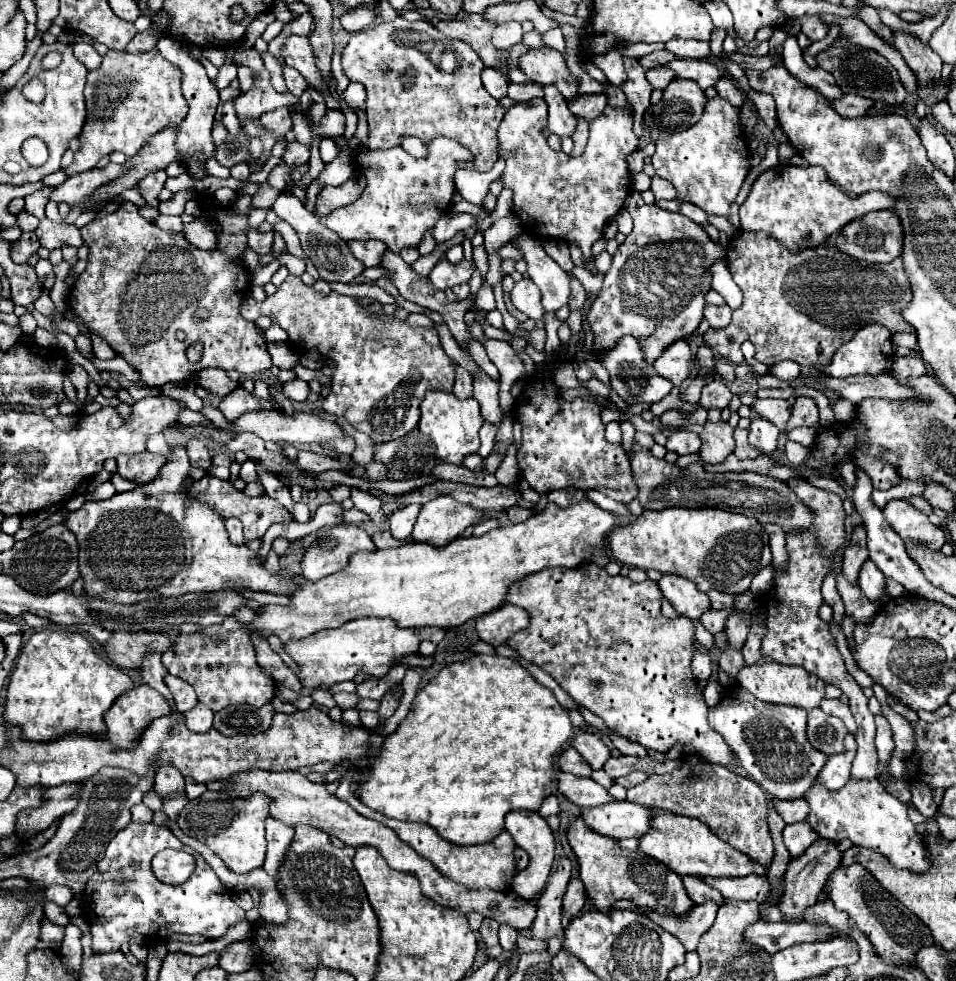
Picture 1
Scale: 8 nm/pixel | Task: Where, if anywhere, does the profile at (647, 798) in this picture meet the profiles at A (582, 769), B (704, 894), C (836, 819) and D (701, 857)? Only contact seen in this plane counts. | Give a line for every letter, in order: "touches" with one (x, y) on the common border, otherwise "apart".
A: apart
B: apart
C: apart
D: touches (714, 834)

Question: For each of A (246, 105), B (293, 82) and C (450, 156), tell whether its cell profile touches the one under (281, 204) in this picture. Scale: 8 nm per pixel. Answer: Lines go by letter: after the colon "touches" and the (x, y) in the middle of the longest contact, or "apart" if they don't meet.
A: apart
B: apart
C: touches (329, 229)

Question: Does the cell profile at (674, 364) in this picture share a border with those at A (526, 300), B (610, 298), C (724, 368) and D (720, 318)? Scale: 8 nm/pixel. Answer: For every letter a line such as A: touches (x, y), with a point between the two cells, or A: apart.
A: apart
B: touches (668, 346)
C: apart
D: apart

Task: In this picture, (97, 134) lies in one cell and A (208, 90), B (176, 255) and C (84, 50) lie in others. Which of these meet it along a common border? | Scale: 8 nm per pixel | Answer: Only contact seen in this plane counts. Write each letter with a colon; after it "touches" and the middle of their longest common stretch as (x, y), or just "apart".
A: touches (181, 81)
B: apart
C: touches (99, 66)

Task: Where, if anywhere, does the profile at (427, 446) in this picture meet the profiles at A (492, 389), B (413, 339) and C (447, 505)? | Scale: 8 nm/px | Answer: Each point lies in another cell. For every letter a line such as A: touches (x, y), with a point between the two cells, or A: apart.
A: touches (479, 407)
B: touches (419, 414)
C: apart

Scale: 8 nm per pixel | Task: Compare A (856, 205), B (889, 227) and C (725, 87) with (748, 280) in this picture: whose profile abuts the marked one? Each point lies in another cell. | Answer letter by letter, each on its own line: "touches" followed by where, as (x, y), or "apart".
A: touches (780, 243)
B: touches (862, 259)
C: apart

